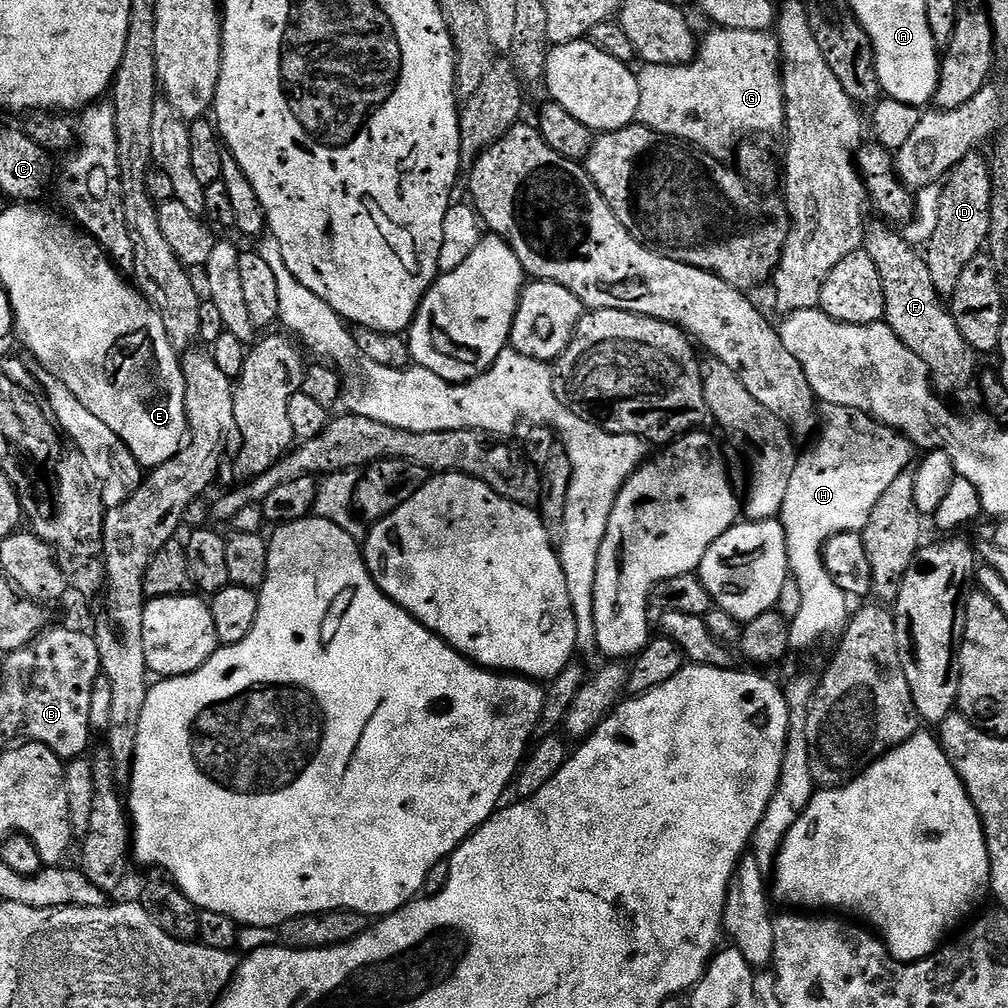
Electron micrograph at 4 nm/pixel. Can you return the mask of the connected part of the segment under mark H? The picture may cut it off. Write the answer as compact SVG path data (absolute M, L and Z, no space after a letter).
M837 404L827 405L822 412L822 427L819 429L820 441L797 459L790 486L786 490L786 502L778 517L784 525L786 546L788 547L788 566L794 577L794 588L800 591L800 613L790 620L792 642L798 649L812 648L827 636L839 637L848 626L850 619L850 597L836 585L834 578L824 565L824 546L830 538L843 532L863 533L871 520L871 514L888 490L890 484L909 469L912 445L902 434L883 426L874 418L862 412L853 412Z

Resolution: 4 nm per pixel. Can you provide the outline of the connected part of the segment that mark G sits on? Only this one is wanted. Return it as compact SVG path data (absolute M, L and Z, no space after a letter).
M717 27L716 32L712 32L708 37L703 37L696 53L696 59L691 64L644 64L638 72L638 110L636 120L644 124L647 128L654 129L664 136L671 136L677 142L687 142L705 152L715 156L716 159L727 161L728 155L732 152L732 143L739 138L743 132L761 132L764 136L781 135L785 127L784 122L784 81L780 79L780 43L776 41L775 35L771 31L751 32L750 30L730 30L729 28Z

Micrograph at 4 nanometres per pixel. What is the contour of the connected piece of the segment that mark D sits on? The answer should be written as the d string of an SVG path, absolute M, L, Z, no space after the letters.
M978 152L967 155L947 177L943 185L944 192L941 191L940 194L938 227L924 252L927 269L930 270L934 286L946 298L951 297L954 287L958 286L958 281L963 270L966 270L967 263L972 258L981 255L987 245L991 218L991 178L989 163L986 158L983 159L980 155L981 153Z

